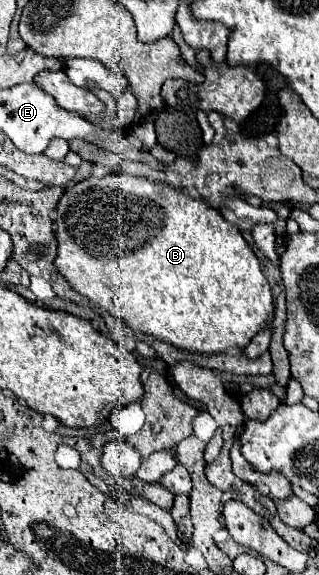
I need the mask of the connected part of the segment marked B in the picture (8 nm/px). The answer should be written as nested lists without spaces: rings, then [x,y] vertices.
[[[118,173],[80,181],[60,197],[56,227],[58,257],[54,263],[64,279],[80,295],[122,319],[134,331],[172,343],[178,349],[208,355],[232,347],[244,349],[256,333],[266,329],[274,315],[270,283],[240,229],[202,199],[188,197],[162,181]]]

